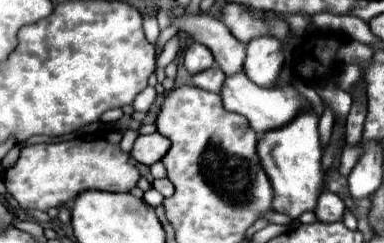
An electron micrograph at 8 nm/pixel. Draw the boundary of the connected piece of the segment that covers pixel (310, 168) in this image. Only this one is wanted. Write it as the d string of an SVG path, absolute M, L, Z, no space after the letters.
M303 111L303 115L295 117L287 127L281 127L279 131L267 131L259 139L259 159L275 191L273 207L277 213L291 215L293 219L305 211L315 211L317 197L321 195L325 183L325 171L321 167L323 149L317 133L317 121L319 117L313 111Z

